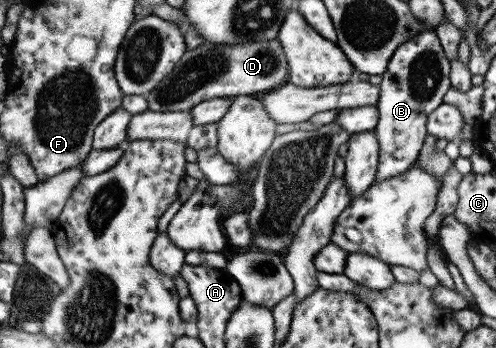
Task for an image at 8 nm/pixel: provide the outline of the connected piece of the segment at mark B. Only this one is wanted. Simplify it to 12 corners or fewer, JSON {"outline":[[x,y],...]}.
{"outline":[[432,31],[395,49],[378,86],[374,181],[412,166],[451,86]]}

